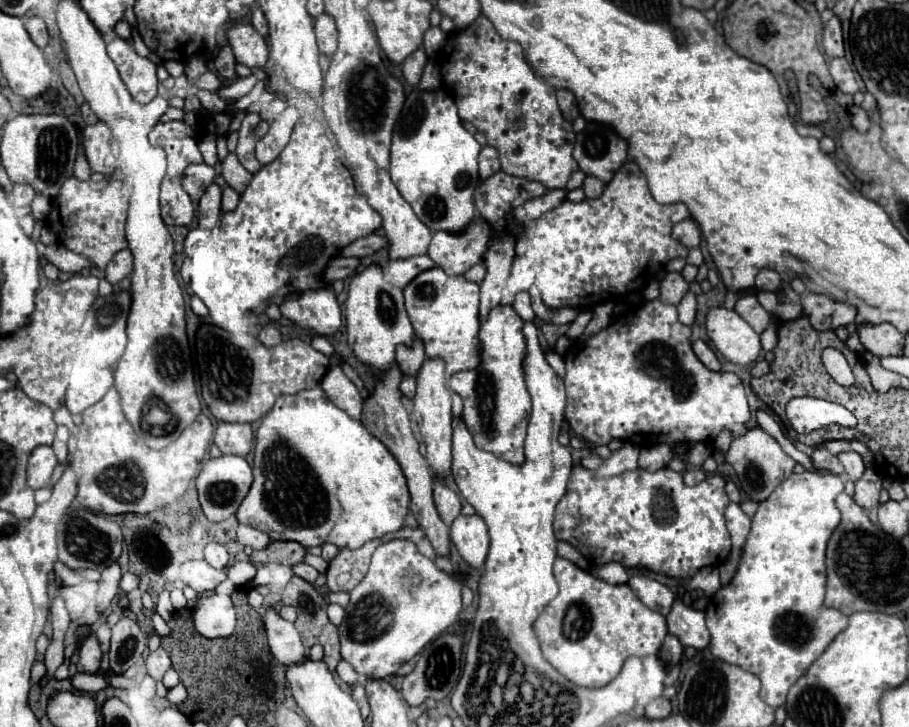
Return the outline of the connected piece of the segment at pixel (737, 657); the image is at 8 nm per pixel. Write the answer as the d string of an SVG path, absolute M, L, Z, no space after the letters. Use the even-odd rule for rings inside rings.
M804 471L802 475L790 475L782 481L774 493L758 505L756 515L752 517L752 527L740 557L740 565L730 585L722 587L714 599L710 599L708 613L708 631L712 635L710 653L730 665L754 673L762 681L762 699L770 707L780 707L786 701L788 689L806 673L806 669L824 653L830 641L846 629L848 617L838 611L824 607L826 591L826 565L824 551L826 543L840 523L840 511L834 505L838 493L844 491L844 481L838 475L816 475Z

